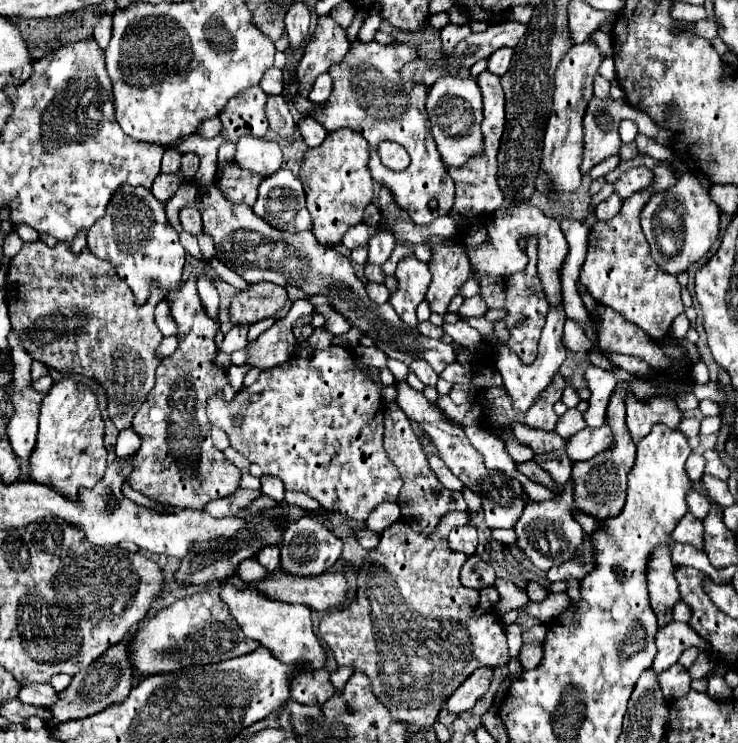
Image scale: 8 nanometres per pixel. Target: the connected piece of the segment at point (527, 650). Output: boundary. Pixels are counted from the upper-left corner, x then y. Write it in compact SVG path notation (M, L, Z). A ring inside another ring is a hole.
M530 642L530 644L524 644L520 648L520 654L518 654L518 662L522 664L524 670L532 670L540 664L540 658L544 656L544 648L540 642Z

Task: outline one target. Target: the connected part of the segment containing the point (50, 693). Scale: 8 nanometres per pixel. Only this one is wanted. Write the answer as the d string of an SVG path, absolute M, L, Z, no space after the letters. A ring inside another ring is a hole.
M30 684L30 686L22 686L18 700L24 704L34 704L34 706L52 706L52 702L56 702L58 692L50 686L50 684Z

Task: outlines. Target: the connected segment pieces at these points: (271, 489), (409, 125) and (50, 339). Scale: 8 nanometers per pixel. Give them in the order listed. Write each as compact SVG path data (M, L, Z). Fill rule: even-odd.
M262 476L262 494L274 498L276 502L284 502L284 484L280 482L280 478L272 478L272 476Z
M354 40L344 60L330 68L328 74L334 80L334 88L330 98L324 104L324 110L316 112L314 118L328 132L346 126L362 134L370 144L368 170L372 174L372 180L388 188L396 206L400 206L400 210L414 224L422 226L422 224L430 224L436 216L450 214L454 206L456 190L428 128L428 114L424 110L428 86L420 86L420 82L400 82L402 66L406 66L408 62L414 62L416 58L418 58L416 48L408 44L382 46L376 40L368 44ZM384 140L394 140L408 150L412 160L408 170L394 172L380 162L378 144ZM430 200L438 200L438 208L434 212L430 212L428 208Z
M42 240L26 242L10 260L6 284L10 322L20 334L30 356L64 374L82 374L98 380L106 388L108 414L114 426L118 430L130 428L136 410L154 386L154 372L162 362L162 358L156 356L156 348L164 336L154 322L154 308L162 300L162 294L154 288L148 304L138 310L132 300L132 290L122 278L118 278L112 264L96 258L88 248L74 254L70 250L70 242L48 246Z

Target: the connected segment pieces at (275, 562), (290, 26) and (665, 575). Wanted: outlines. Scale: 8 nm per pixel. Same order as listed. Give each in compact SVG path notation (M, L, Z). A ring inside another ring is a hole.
M268 546L266 550L260 550L256 554L258 562L268 568L268 572L274 572L280 566L280 548L278 546Z
M302 2L292 4L288 14L286 14L286 32L288 32L288 38L290 38L292 50L298 50L304 44L306 34L308 34L308 24L310 24L308 8Z
M658 546L652 552L652 558L648 558L646 582L648 582L650 606L658 616L658 624L664 626L672 622L672 616L668 612L680 600L680 594L678 594L678 582L674 580L674 566L672 560L668 558L668 546Z

